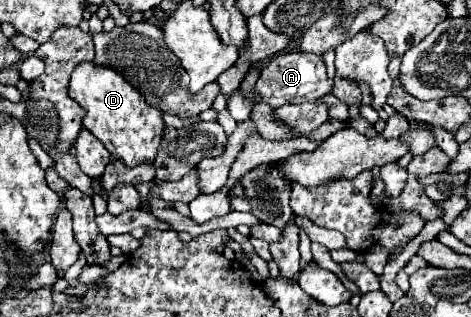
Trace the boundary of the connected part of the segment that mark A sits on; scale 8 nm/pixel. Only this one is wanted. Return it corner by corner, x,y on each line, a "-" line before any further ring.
287,51
273,55
261,70
261,77
257,79
257,95
269,103
271,107
281,107
285,103
305,103
325,97
333,91
333,81
327,77
325,63
319,55
303,53
303,51

